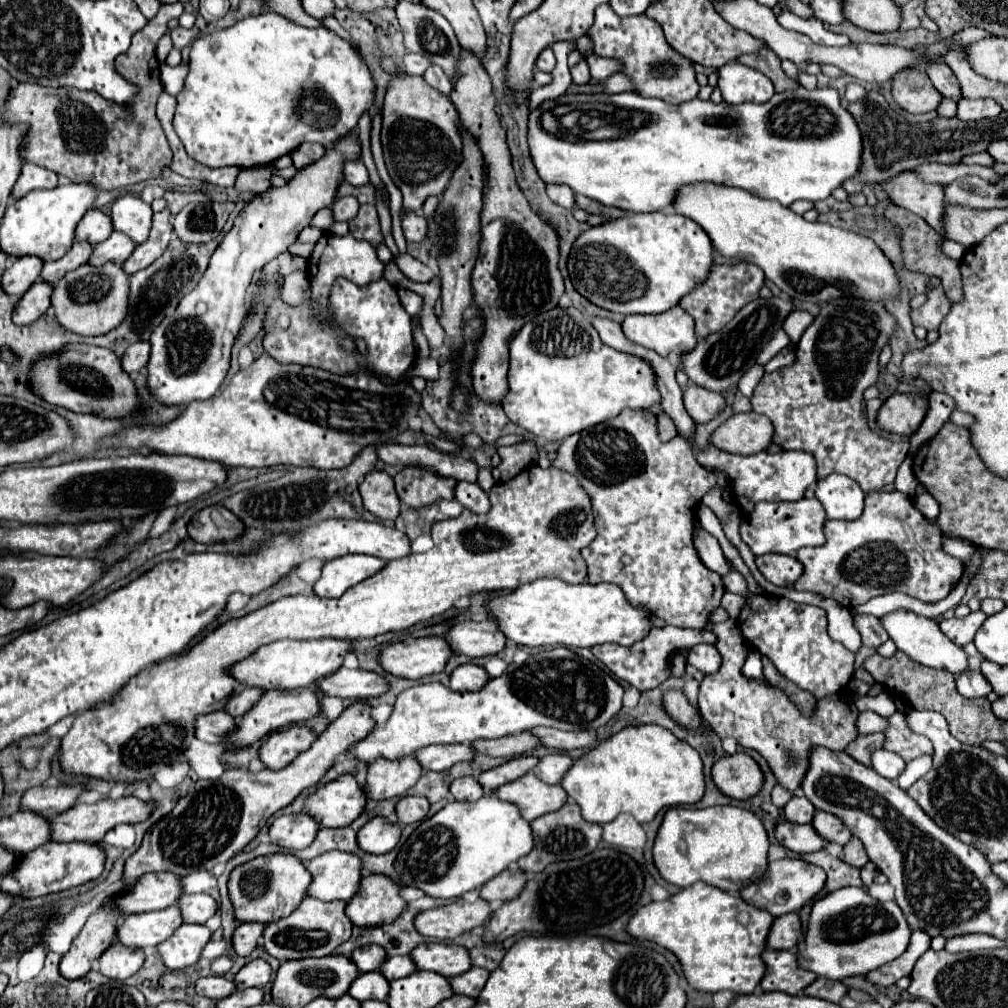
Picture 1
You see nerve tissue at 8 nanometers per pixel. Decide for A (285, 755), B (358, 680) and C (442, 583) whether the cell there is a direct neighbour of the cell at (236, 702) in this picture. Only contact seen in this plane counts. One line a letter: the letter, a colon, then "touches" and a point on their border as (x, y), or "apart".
A: apart
B: apart
C: touches (230, 697)

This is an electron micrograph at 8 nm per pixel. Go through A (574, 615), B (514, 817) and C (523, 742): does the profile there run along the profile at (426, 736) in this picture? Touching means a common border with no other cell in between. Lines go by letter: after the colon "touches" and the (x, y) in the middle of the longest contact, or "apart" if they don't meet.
A: touches (557, 645)
B: apart
C: touches (501, 736)

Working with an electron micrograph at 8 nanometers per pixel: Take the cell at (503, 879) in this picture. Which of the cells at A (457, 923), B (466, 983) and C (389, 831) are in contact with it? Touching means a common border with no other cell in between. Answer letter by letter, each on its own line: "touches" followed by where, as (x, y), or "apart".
A: touches (486, 899)
B: apart
C: apart

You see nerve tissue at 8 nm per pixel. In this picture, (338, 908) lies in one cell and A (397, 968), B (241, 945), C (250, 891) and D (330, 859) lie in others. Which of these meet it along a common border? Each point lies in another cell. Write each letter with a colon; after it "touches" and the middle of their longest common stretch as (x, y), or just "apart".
A: apart
B: touches (262, 935)
C: touches (289, 914)
D: touches (326, 900)

